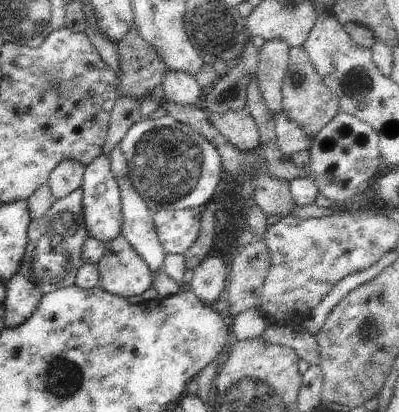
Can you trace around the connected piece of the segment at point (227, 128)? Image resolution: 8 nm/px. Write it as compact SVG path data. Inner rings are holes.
M248 106L234 111L226 111L226 113L212 113L208 115L208 121L236 145L240 151L247 151L259 147L260 135L258 134L258 126L254 121L254 117L248 110Z

